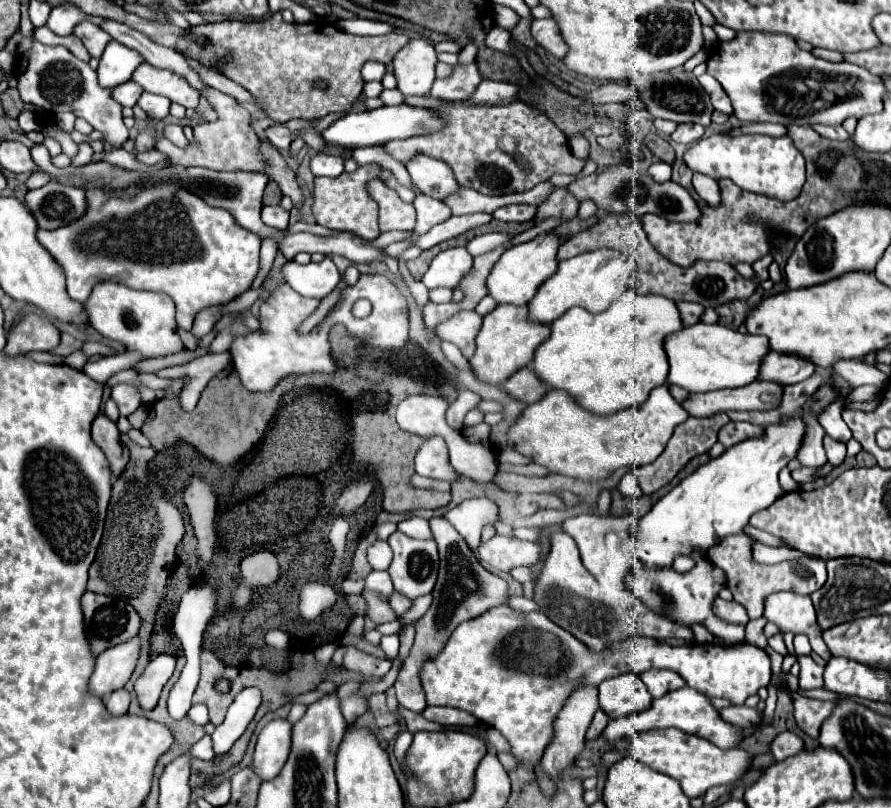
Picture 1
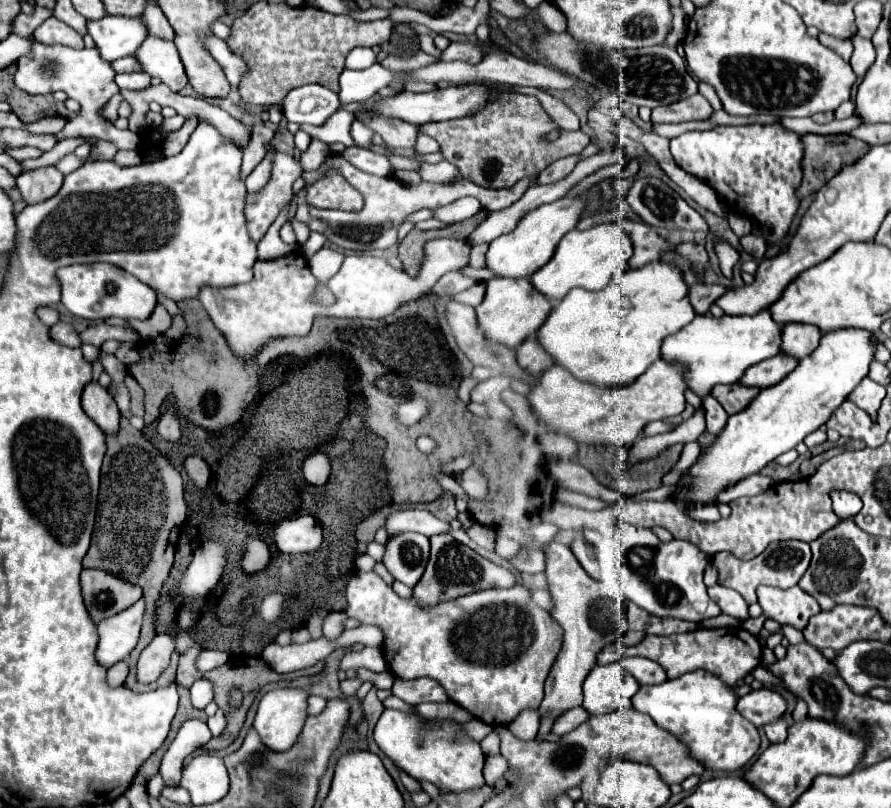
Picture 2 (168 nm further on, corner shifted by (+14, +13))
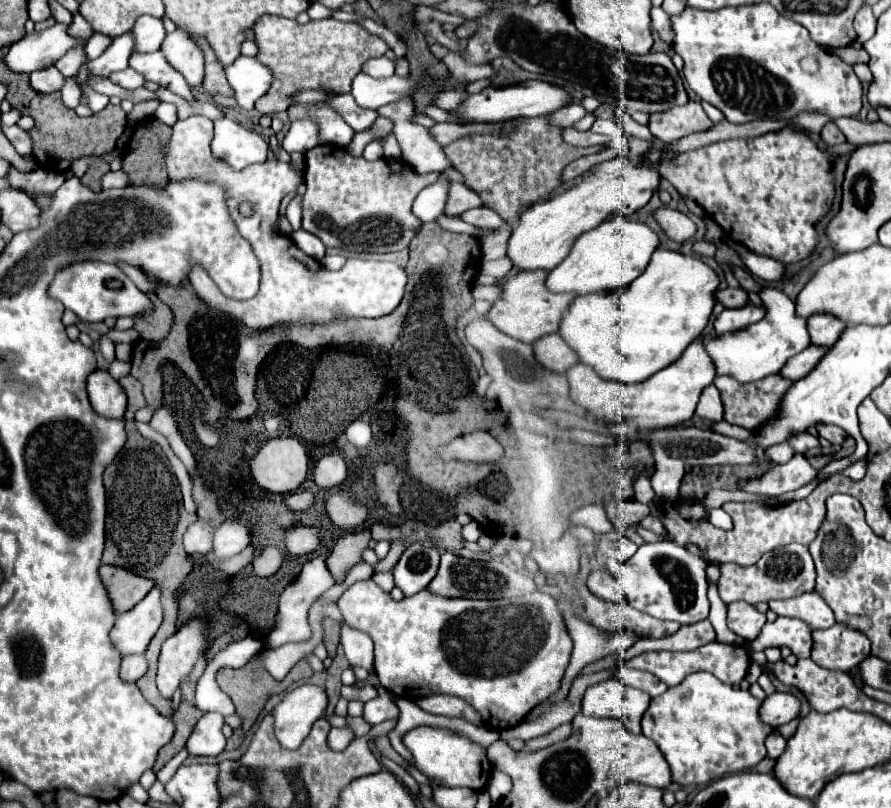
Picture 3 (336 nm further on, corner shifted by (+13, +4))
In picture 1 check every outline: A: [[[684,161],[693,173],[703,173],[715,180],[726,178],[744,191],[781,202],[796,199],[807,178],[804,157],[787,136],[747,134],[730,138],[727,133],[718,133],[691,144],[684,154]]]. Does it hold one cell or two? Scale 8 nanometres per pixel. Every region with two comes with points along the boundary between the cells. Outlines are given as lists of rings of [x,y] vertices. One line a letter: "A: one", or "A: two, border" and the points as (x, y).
A: one

